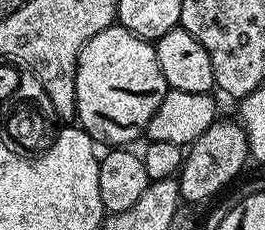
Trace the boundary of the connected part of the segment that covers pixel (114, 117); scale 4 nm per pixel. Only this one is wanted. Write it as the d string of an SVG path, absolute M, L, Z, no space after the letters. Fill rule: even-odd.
M112 25L101 29L79 54L75 74L75 119L96 144L111 143L107 145L119 149L131 145L138 135L146 132L168 90L165 73L161 73L161 65L157 65L154 42Z

